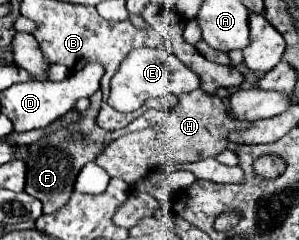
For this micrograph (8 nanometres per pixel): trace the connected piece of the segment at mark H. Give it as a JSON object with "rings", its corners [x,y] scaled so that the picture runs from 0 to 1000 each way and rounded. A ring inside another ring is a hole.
{"rings":[[[652,371],[639,388],[599,396],[585,454],[559,463],[552,504],[538,504],[532,521],[478,546],[445,546],[385,579],[344,629],[344,654],[324,654],[324,679],[371,738],[411,746],[418,763],[445,771],[452,754],[485,738],[485,721],[518,713],[532,679],[579,671],[579,663],[592,679],[612,679],[612,671],[659,671],[659,663],[732,646],[746,621],[759,621],[759,554],[773,538],[819,538],[819,529],[833,529],[833,513],[806,513],[759,488],[732,404]]]}

